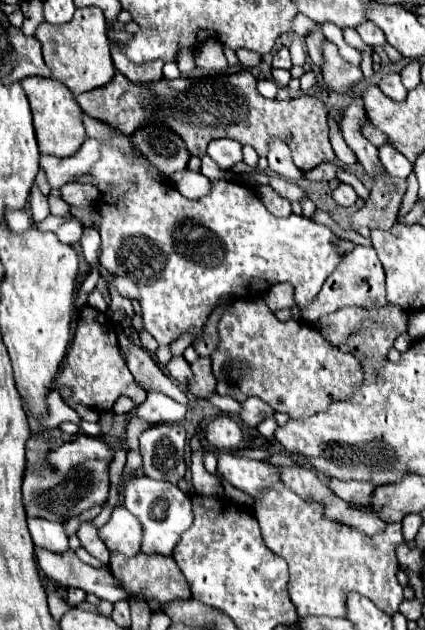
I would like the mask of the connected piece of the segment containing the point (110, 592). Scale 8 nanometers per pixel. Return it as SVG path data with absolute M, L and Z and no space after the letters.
M35 548L37 562L45 576L59 582L67 588L81 588L85 592L91 592L99 596L101 600L119 602L127 600L129 594L123 590L121 582L115 580L115 576L109 572L107 566L103 568L91 568L83 564L75 552L51 552L45 548Z

